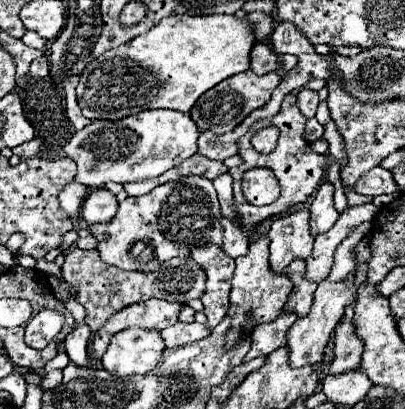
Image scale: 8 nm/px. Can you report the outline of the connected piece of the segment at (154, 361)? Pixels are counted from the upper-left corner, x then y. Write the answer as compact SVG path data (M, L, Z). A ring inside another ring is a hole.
M127 328L113 336L101 362L113 376L143 374L159 364L163 350L165 346L157 330Z

